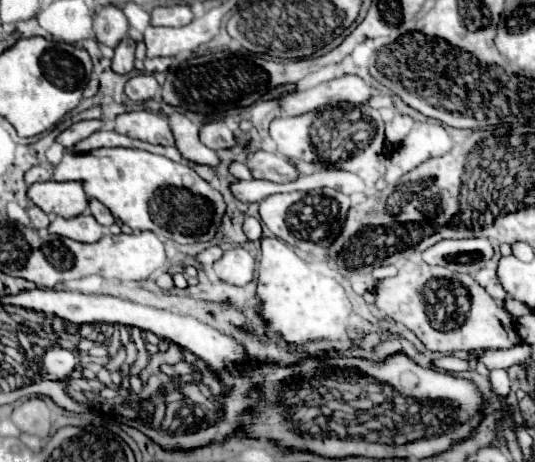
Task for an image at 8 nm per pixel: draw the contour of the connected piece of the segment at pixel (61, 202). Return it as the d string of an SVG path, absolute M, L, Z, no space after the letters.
M35 182L29 186L27 196L45 214L57 214L61 218L75 218L89 210L89 198L79 182Z

